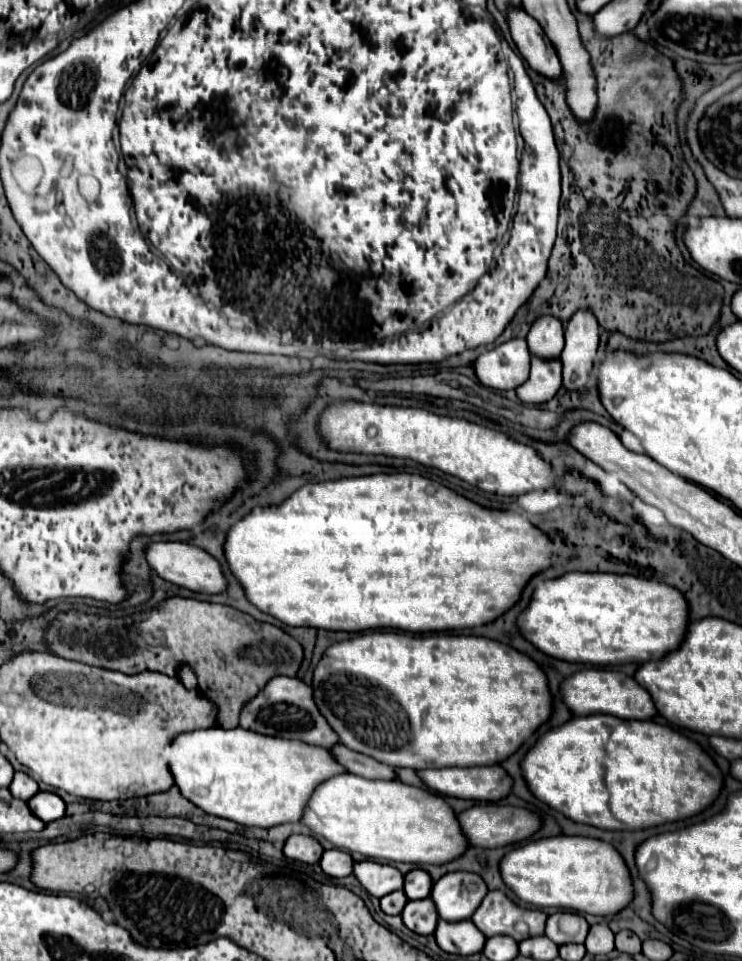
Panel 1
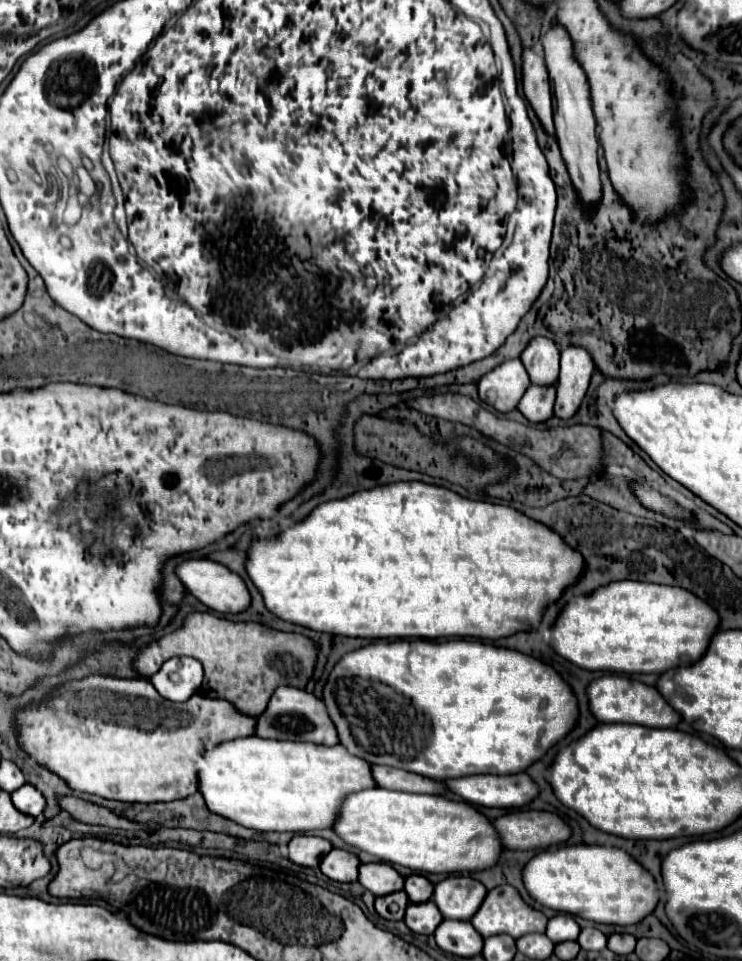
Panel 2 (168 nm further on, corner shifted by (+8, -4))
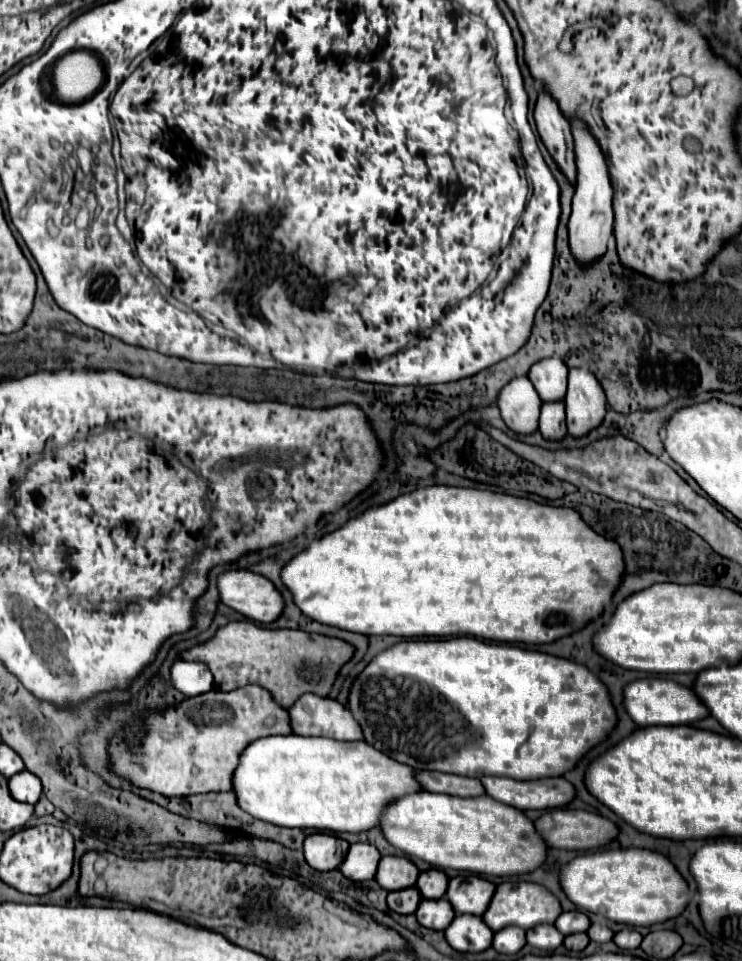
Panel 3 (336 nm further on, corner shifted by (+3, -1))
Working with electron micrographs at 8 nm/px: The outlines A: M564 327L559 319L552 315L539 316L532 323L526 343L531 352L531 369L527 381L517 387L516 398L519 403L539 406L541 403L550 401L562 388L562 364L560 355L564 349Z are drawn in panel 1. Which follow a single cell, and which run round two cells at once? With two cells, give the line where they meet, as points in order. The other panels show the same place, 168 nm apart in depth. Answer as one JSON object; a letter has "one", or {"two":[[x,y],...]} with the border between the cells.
{"A":{"two":[[532,356],[539,355],[543,359],[559,359]]}}

